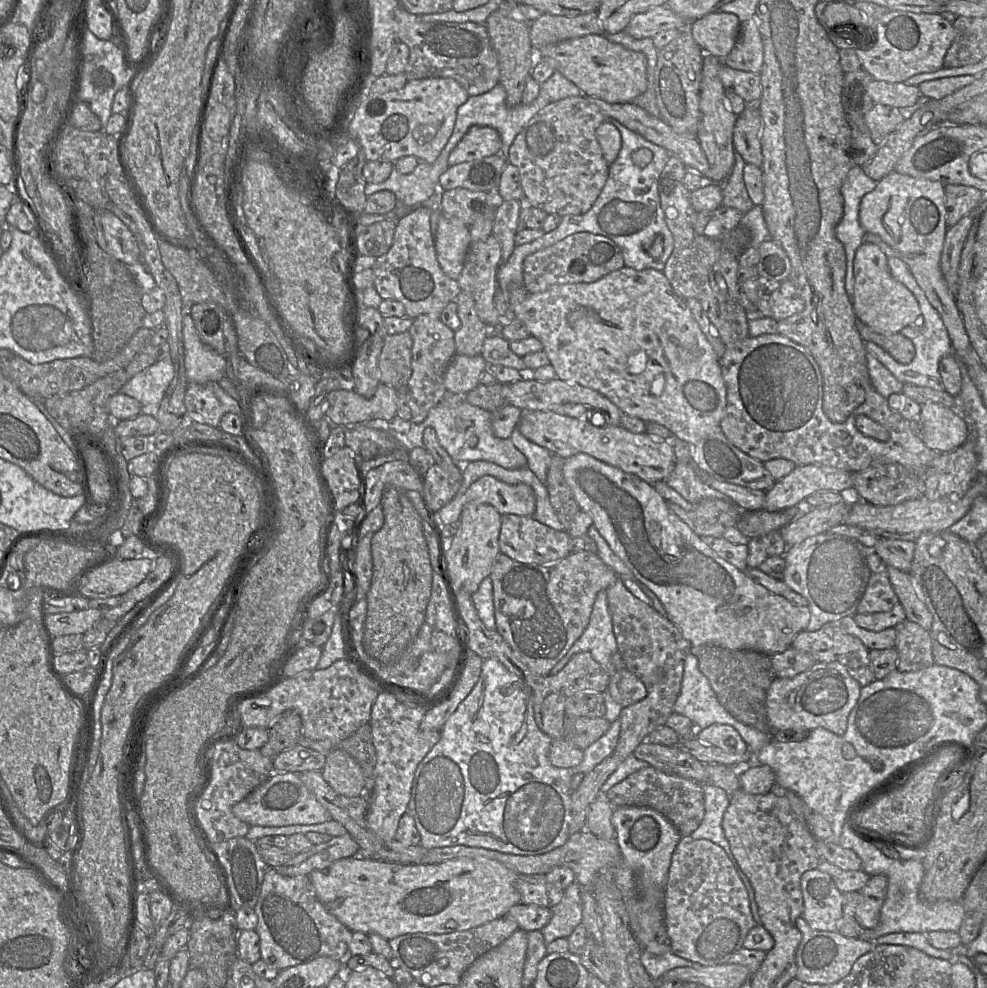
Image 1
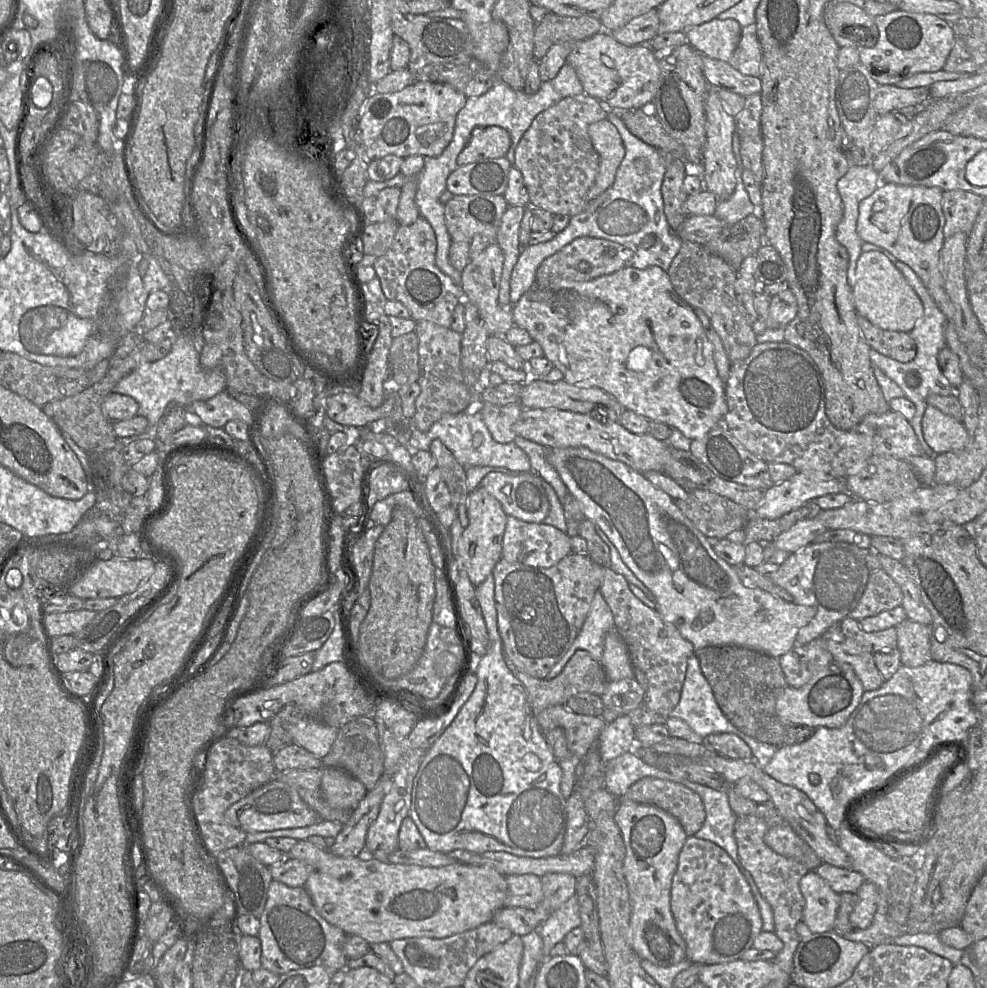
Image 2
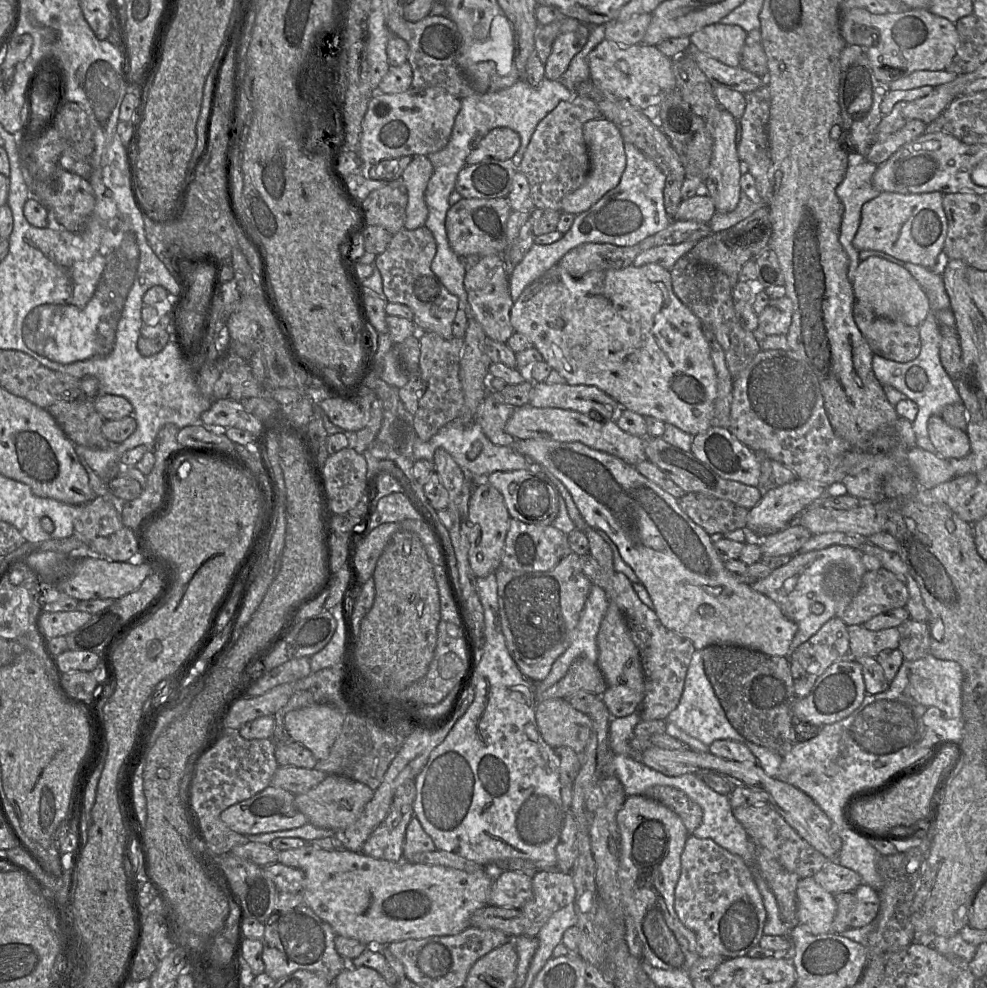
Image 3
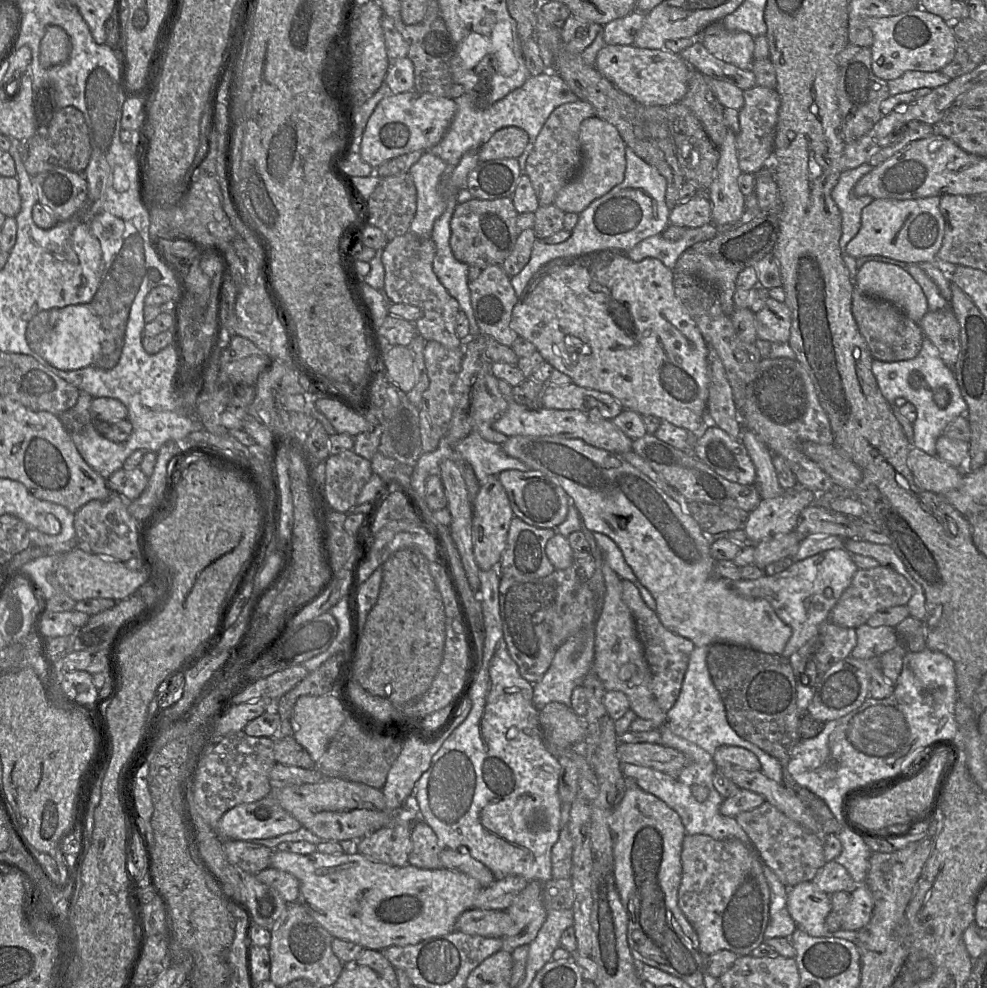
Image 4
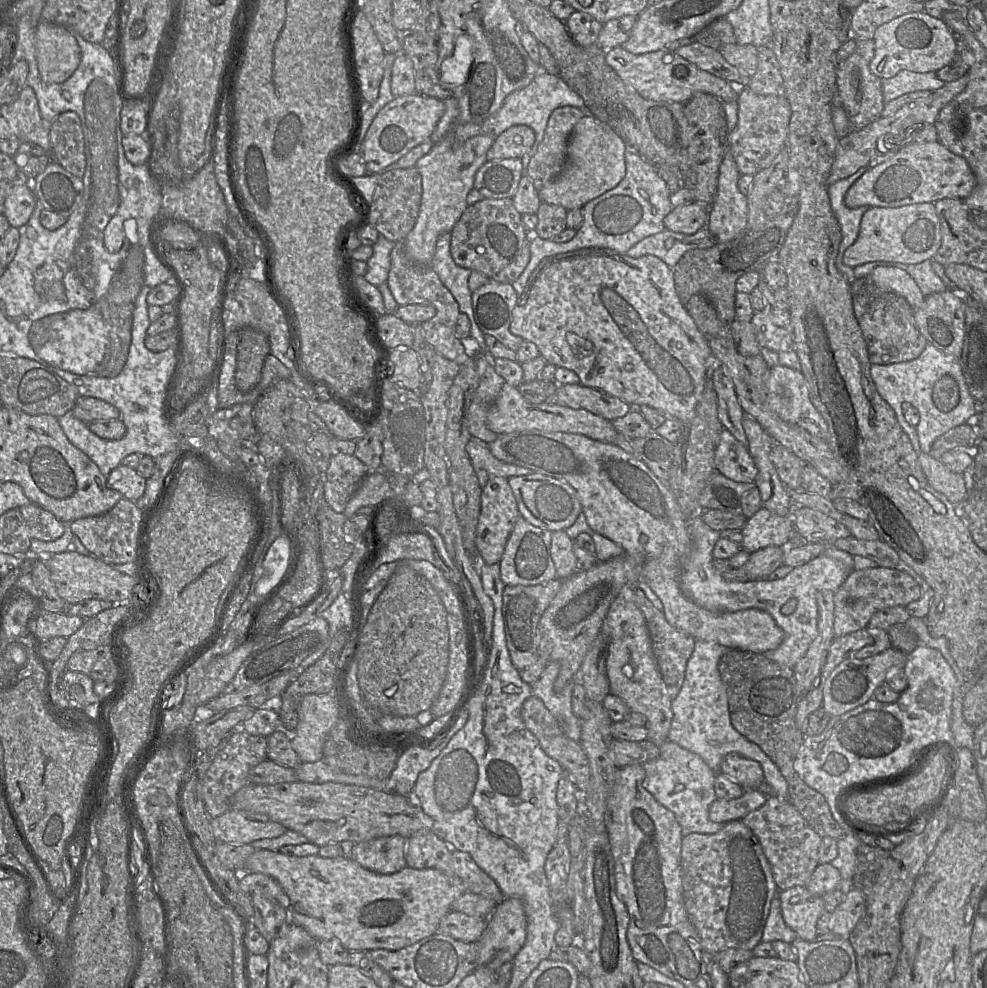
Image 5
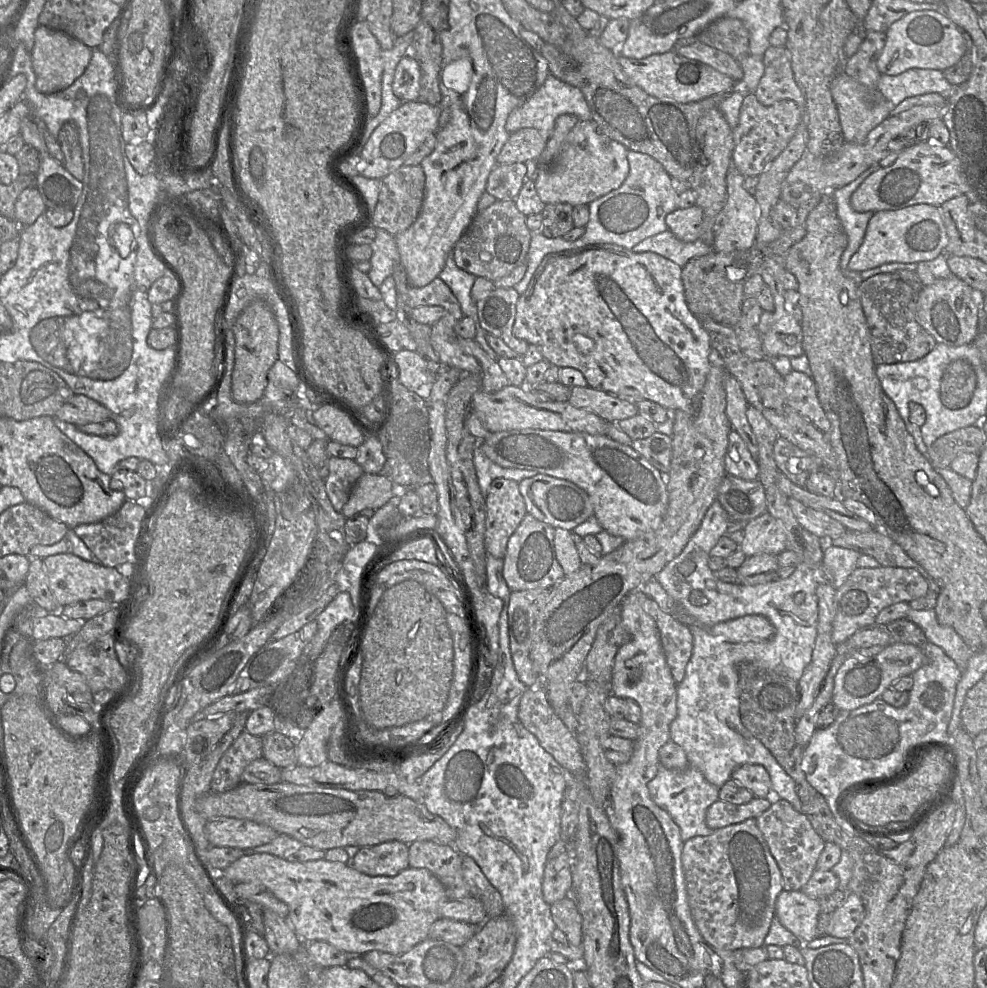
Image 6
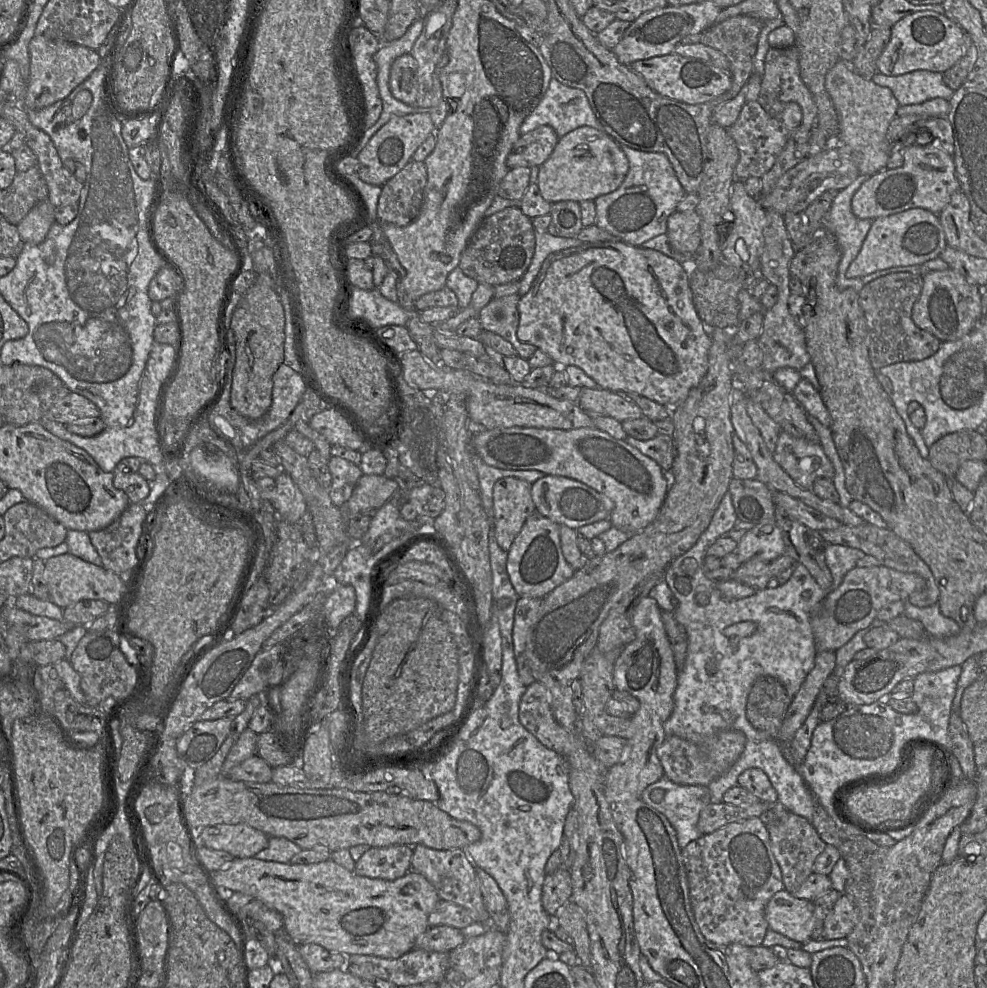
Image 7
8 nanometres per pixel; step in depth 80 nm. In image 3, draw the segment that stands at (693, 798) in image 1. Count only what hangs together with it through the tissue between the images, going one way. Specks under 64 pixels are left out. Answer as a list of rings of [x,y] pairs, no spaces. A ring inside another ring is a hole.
[[[664,785],[648,788],[644,795],[674,811],[682,819],[689,834],[701,824],[703,811],[682,790]]]

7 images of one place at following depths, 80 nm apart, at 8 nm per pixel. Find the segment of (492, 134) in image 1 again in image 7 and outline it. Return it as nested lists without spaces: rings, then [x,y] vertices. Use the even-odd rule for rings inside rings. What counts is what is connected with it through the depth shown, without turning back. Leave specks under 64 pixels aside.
[[[543,125],[525,133],[514,143],[506,159],[509,169],[543,164],[553,152],[559,137],[555,130]]]

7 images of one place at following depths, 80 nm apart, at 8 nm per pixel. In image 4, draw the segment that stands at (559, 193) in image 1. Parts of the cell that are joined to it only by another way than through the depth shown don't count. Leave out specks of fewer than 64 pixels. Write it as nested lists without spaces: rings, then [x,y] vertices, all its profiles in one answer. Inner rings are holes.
[[[579,99],[555,108],[544,123],[533,150],[526,160],[524,170],[531,181],[540,206],[553,204],[559,190],[578,173],[582,161],[580,125],[583,120],[593,116],[595,116],[594,107]]]

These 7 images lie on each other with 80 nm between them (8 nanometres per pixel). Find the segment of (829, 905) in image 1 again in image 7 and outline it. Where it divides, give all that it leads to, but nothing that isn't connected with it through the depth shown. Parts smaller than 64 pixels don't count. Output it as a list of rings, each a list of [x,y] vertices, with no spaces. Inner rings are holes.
[[[786,890],[775,893],[765,908],[769,929],[801,944],[806,943],[812,932],[812,902],[796,898]]]

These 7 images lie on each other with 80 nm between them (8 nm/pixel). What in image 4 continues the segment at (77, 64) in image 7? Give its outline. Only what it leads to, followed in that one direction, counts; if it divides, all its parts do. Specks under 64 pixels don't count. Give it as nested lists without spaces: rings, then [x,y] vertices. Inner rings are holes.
[[[57,25],[46,28],[40,42],[39,59],[44,68],[50,68],[66,62],[72,49],[69,35]]]

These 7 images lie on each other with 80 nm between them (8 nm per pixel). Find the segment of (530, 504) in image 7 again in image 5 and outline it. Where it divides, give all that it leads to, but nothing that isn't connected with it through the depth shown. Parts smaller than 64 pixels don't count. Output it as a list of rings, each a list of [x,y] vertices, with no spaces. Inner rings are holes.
[[[494,477],[482,488],[481,510],[476,526],[475,544],[484,564],[499,563],[514,524],[520,517],[517,502],[508,483],[508,478]]]

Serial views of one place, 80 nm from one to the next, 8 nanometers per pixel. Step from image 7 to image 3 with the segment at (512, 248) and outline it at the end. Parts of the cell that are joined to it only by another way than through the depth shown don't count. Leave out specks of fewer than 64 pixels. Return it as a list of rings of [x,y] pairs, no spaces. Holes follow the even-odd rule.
[[[507,197],[493,199],[461,198],[447,211],[445,227],[450,247],[460,258],[502,255],[507,249],[507,220],[512,212]]]

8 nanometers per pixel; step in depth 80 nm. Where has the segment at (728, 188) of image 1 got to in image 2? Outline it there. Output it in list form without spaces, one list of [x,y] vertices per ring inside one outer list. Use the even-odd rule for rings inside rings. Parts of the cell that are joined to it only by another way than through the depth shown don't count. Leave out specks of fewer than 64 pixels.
[[[736,131],[732,139],[732,149],[737,161],[735,190],[729,198],[719,200],[713,214],[727,226],[732,226],[749,215],[757,213],[759,209],[750,201],[743,184],[742,172],[744,166],[740,156],[740,137],[737,135]]]

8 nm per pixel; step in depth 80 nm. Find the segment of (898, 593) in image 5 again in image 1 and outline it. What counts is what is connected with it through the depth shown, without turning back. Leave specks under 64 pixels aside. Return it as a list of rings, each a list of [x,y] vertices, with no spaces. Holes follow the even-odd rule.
[[[886,567],[876,573],[872,573],[857,608],[858,614],[872,614],[890,611],[897,603],[899,603]]]

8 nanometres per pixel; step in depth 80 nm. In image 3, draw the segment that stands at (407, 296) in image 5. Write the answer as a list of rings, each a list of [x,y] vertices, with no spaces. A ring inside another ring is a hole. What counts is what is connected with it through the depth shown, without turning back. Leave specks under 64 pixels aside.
[[[426,226],[415,230],[403,228],[392,236],[385,251],[376,255],[374,265],[380,271],[387,300],[408,306],[419,332],[434,332],[444,339],[452,339],[452,323],[459,309],[459,299],[447,290],[431,270],[435,254],[436,241]]]

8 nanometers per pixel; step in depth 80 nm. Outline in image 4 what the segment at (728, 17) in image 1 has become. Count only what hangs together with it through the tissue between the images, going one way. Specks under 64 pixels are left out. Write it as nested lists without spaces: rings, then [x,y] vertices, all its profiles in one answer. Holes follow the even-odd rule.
[[[725,29],[715,35],[703,36],[700,42],[717,59],[742,70],[752,70],[754,37],[749,33]]]

